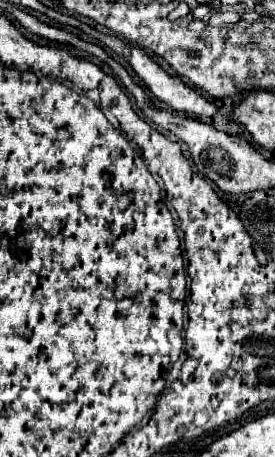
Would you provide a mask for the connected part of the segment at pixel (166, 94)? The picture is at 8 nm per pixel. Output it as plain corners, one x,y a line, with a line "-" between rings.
130,48
128,62
134,68
134,72
140,76
140,80
148,86
148,90
176,112
182,112
186,116
210,116
210,118
218,112
218,106
208,102
194,88
186,86
180,78
166,74
140,48

